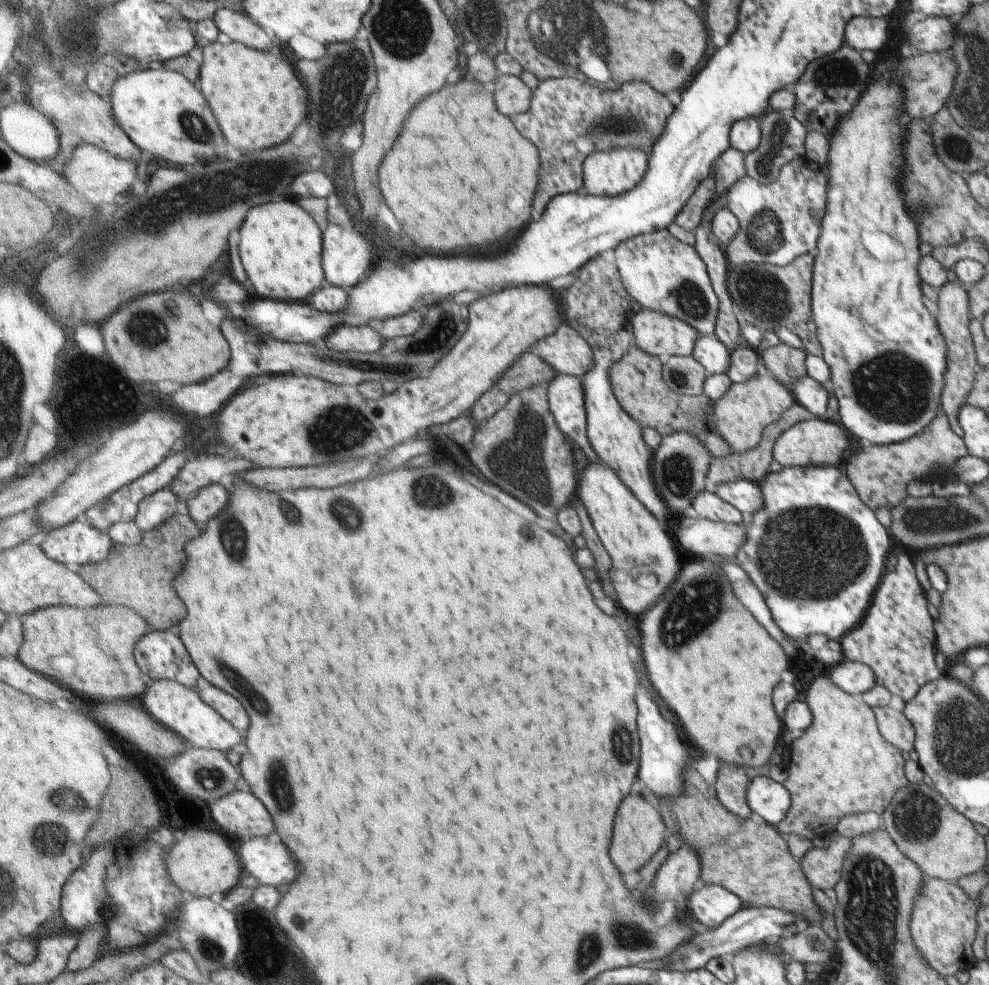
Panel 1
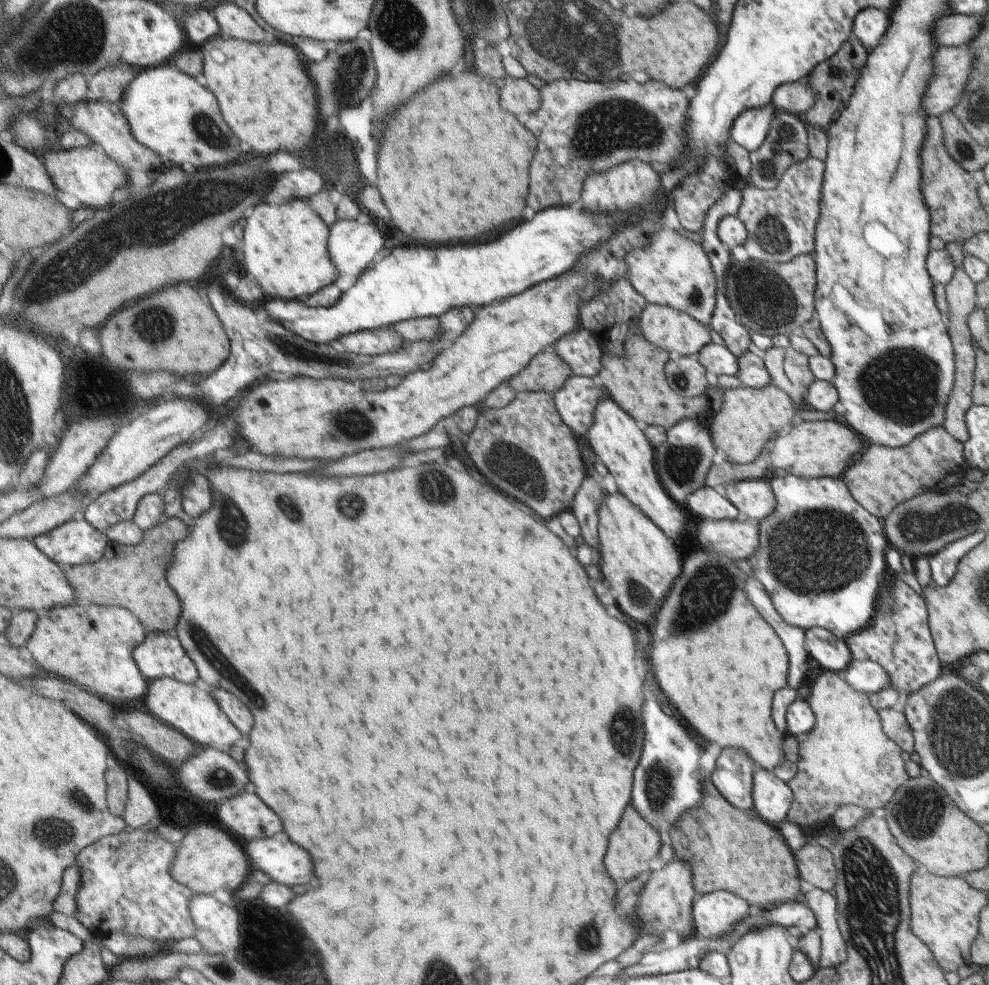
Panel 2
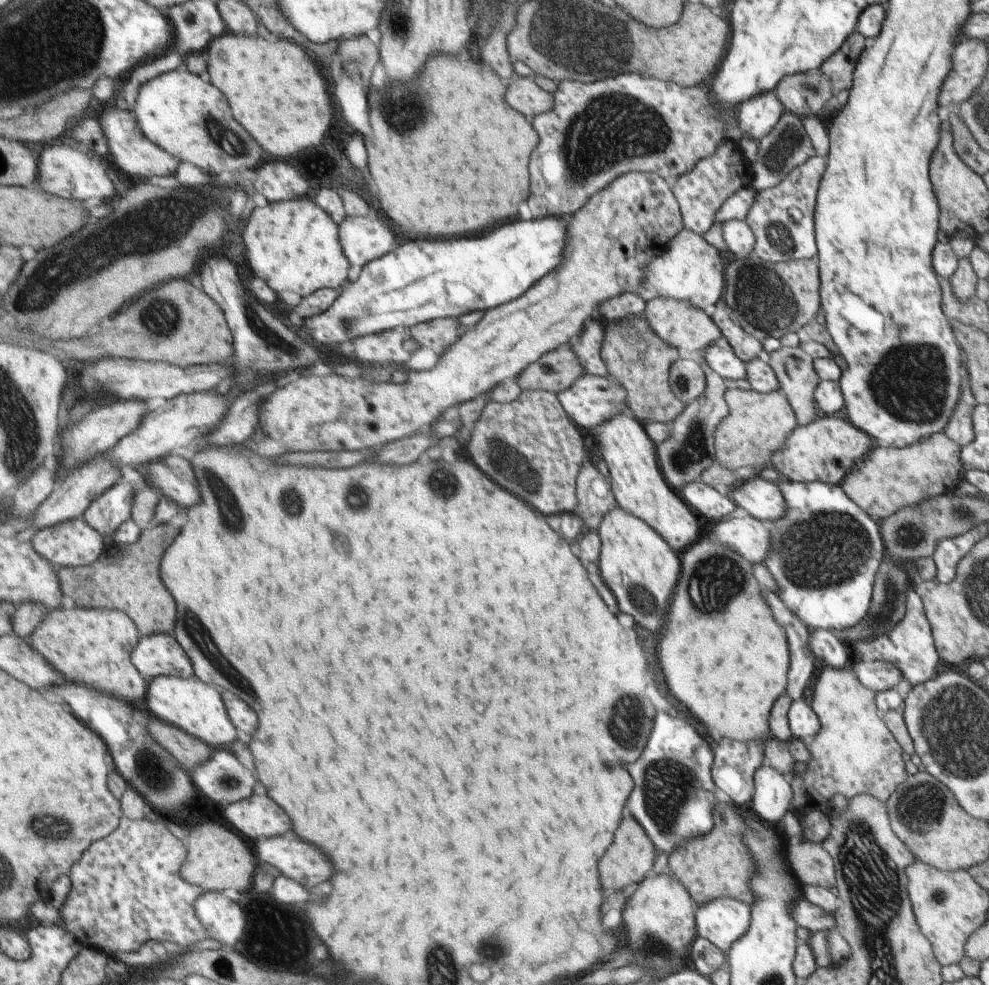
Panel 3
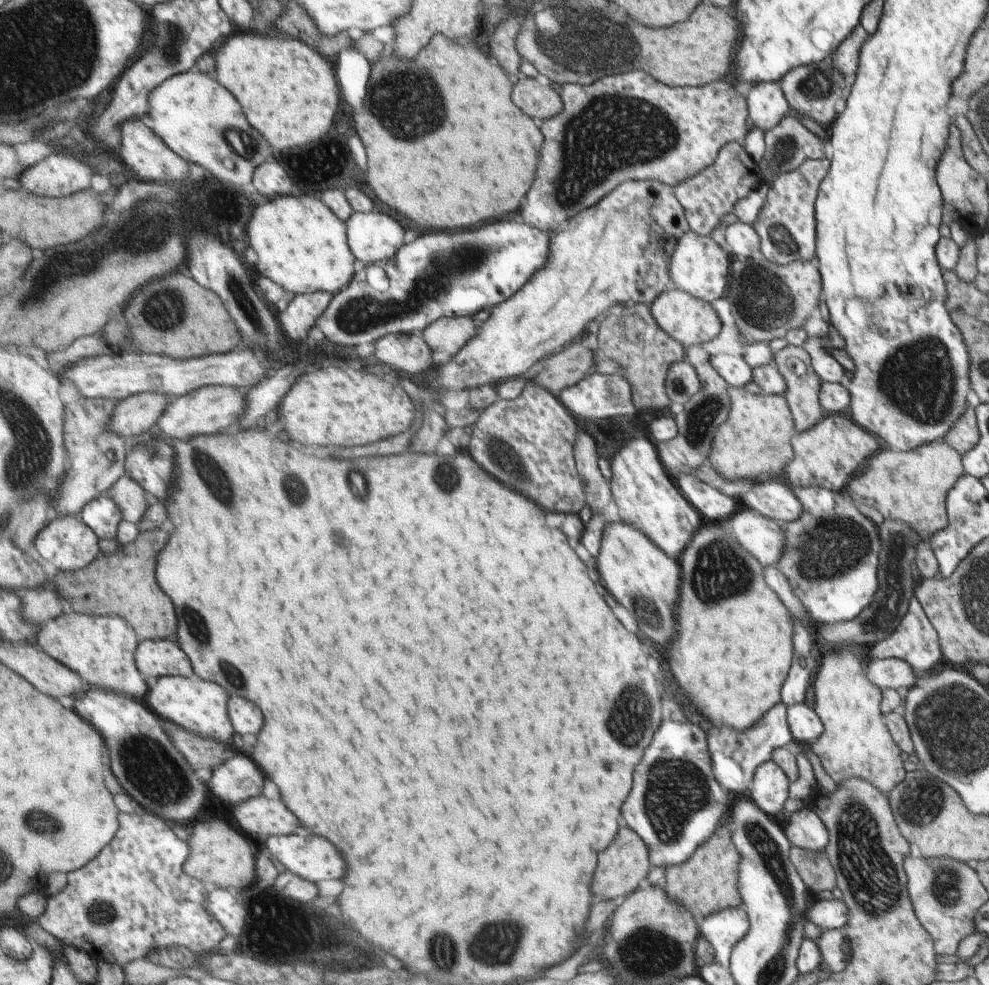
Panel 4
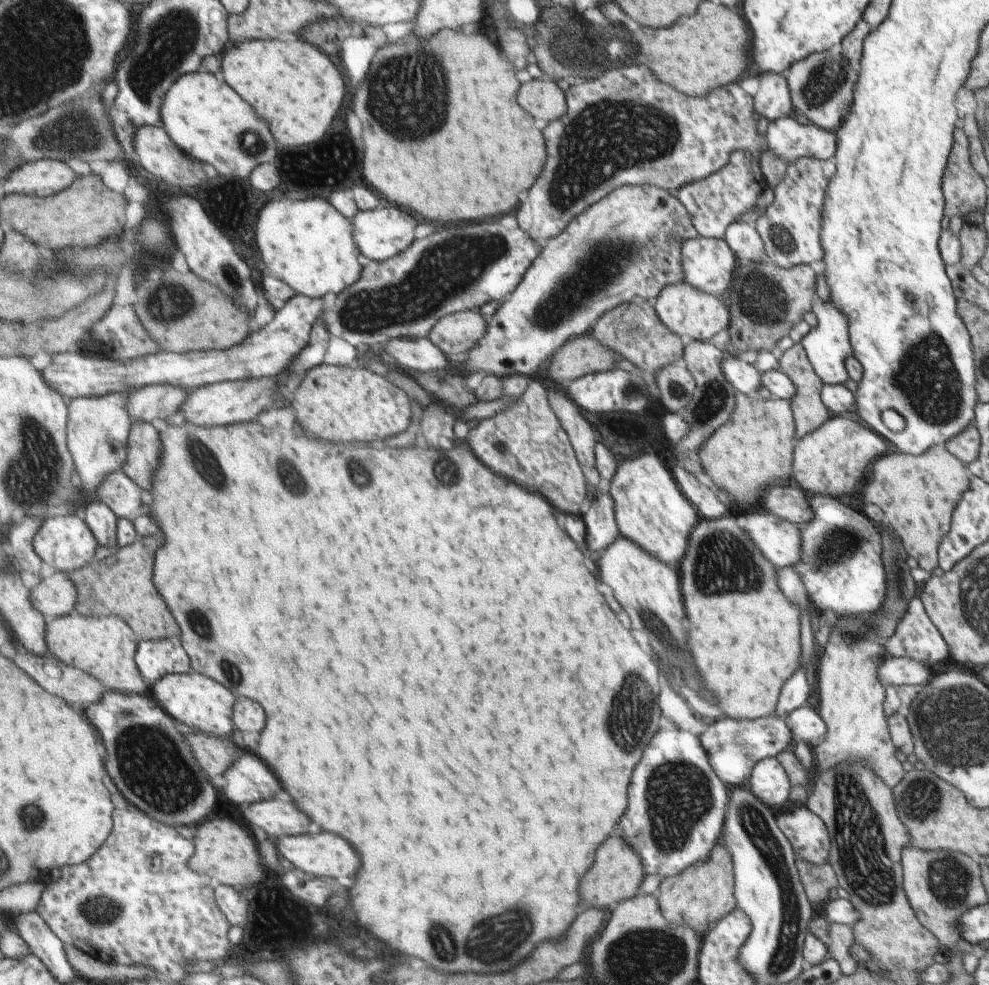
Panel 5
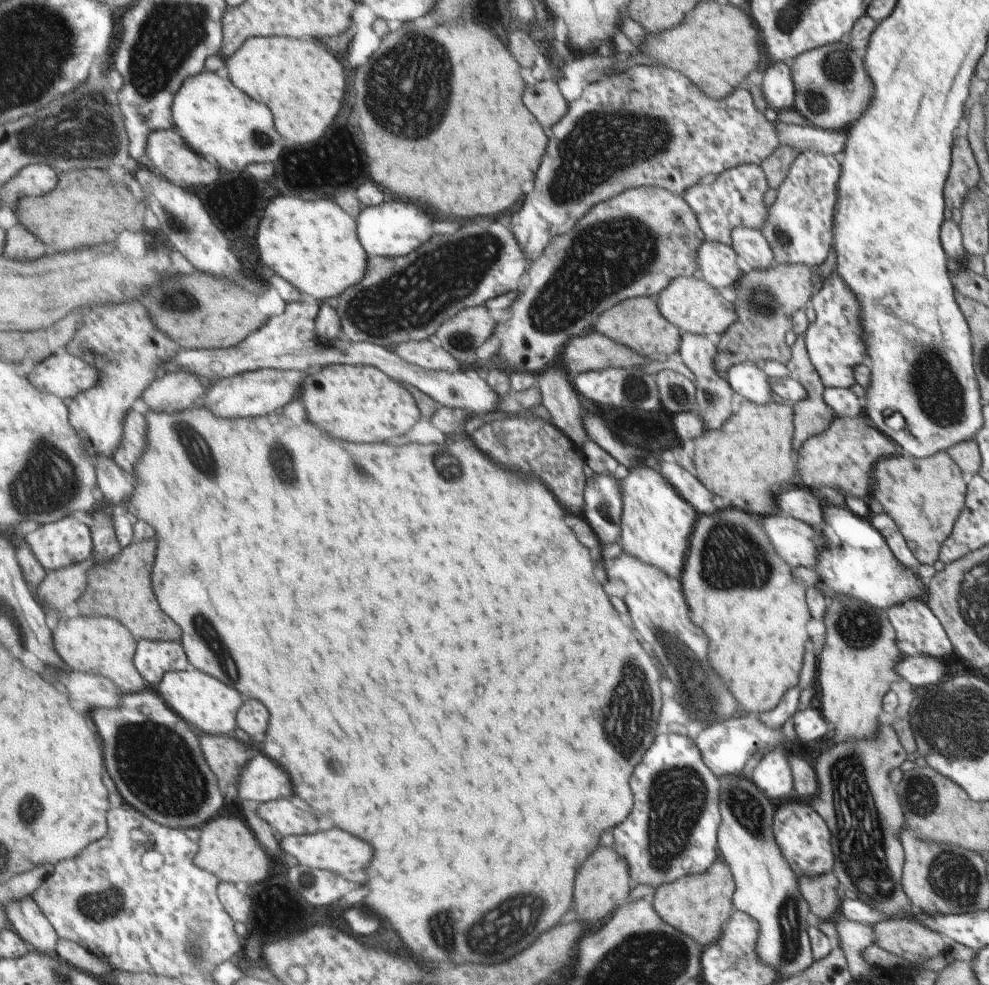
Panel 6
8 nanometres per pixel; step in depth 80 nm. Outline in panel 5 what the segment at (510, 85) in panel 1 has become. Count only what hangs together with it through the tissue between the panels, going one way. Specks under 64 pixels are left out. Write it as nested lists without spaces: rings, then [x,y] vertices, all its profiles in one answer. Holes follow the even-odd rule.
[[[543,78],[532,80],[523,84],[521,92],[521,104],[533,112],[539,120],[557,120],[567,114],[567,98],[565,92],[551,80]]]

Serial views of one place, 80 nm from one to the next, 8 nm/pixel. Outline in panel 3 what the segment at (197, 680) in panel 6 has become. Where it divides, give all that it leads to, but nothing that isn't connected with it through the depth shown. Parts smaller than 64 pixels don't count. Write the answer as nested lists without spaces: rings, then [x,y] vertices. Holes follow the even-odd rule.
[[[161,676],[149,681],[147,707],[157,719],[167,722],[177,728],[183,728],[195,738],[207,742],[211,747],[221,750],[229,747],[238,740],[239,731],[229,717],[223,694],[217,686],[211,686],[194,678],[181,678],[175,676]]]

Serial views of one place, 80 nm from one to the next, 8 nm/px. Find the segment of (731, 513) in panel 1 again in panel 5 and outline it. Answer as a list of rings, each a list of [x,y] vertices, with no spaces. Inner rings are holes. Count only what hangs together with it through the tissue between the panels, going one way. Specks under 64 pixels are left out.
[[[673,463],[671,468],[673,480],[680,485],[680,491],[684,496],[699,509],[702,519],[716,519],[726,514],[727,506],[717,500],[713,488],[697,481],[693,474],[684,471],[676,463]]]

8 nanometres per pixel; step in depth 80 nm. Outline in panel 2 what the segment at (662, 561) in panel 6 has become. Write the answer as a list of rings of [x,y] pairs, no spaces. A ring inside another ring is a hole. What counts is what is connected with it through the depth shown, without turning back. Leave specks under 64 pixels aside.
[[[609,395],[603,396],[601,400],[597,400],[597,406],[593,408],[593,420],[586,431],[585,440],[589,442],[597,459],[609,471],[609,482],[614,488],[621,490],[628,500],[651,518],[668,537],[681,540],[685,534],[687,518],[660,484],[659,474],[655,474],[653,450],[649,446],[648,438],[643,436],[643,432],[637,428],[633,420]]]

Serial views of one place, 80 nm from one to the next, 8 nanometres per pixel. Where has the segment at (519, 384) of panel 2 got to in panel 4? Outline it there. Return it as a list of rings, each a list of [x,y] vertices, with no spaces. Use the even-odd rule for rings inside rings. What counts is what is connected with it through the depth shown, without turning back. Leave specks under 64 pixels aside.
[[[585,340],[574,341],[568,344],[562,351],[558,351],[551,357],[543,360],[529,375],[529,379],[540,385],[541,388],[548,389],[549,392],[558,396],[569,387],[580,383],[582,379],[596,373],[596,360],[593,360],[593,351]]]

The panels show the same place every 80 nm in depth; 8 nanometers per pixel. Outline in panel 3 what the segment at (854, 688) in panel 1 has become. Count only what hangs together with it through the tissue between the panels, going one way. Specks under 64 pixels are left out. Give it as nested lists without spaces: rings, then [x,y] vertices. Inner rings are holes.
[[[853,659],[850,667],[857,682],[871,692],[887,691],[901,682],[897,668],[887,662]]]

